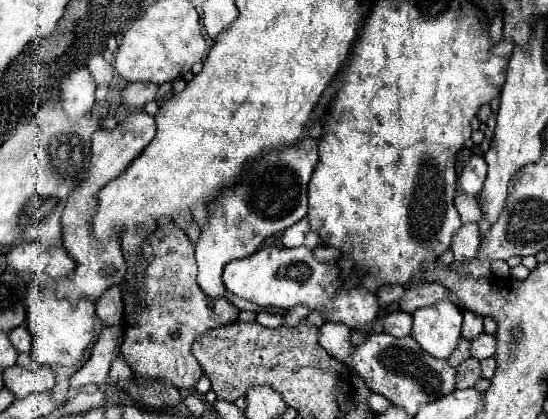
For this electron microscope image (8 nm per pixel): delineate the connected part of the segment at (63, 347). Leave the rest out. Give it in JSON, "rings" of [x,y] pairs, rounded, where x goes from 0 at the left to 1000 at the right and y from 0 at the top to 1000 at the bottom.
{"rings":[[[97,683],[82,687],[57,687],[49,716],[53,735],[53,788],[60,807],[60,859],[71,869],[111,869],[111,874],[133,874],[144,864],[170,807],[170,759],[173,759],[173,730],[159,716],[148,716],[141,735],[133,735],[122,716],[104,716]]]}

